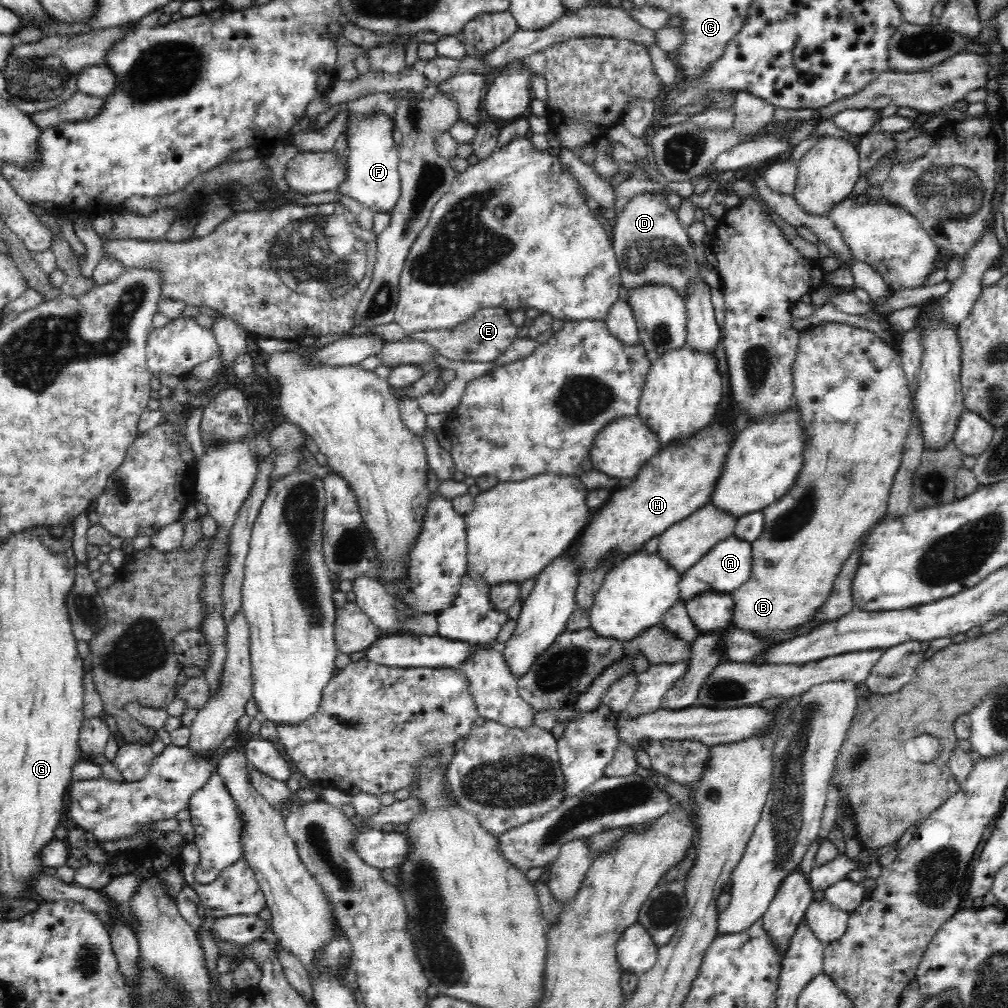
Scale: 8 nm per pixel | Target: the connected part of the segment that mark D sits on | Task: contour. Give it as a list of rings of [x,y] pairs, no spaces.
[[[656,195],[633,196],[615,220],[613,233],[611,244],[619,264],[622,287],[630,292],[644,285],[668,285],[676,289],[685,304],[688,287],[702,278],[700,269],[695,267],[696,256],[687,229],[680,224],[673,209]]]

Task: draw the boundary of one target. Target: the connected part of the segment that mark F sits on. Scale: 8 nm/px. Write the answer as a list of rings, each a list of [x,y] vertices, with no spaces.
[[[351,114],[348,120],[348,148],[346,176],[337,188],[343,196],[360,202],[374,214],[390,213],[401,195],[397,145],[392,139],[394,124],[384,114]]]

